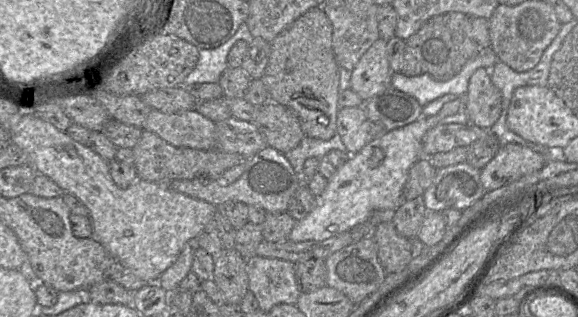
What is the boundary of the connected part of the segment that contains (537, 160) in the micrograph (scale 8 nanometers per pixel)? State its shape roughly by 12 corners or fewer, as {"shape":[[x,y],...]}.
{"shape":[[508,143],[480,170],[485,191],[541,171],[547,158]]}

